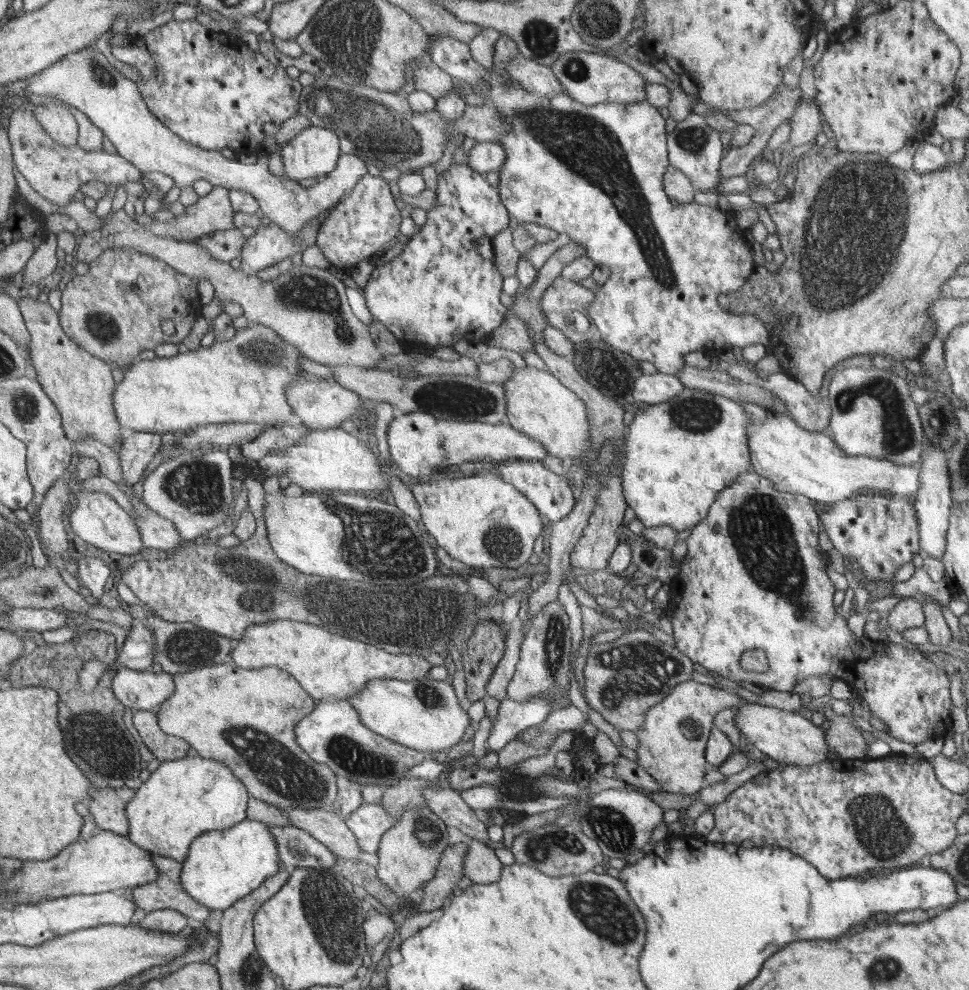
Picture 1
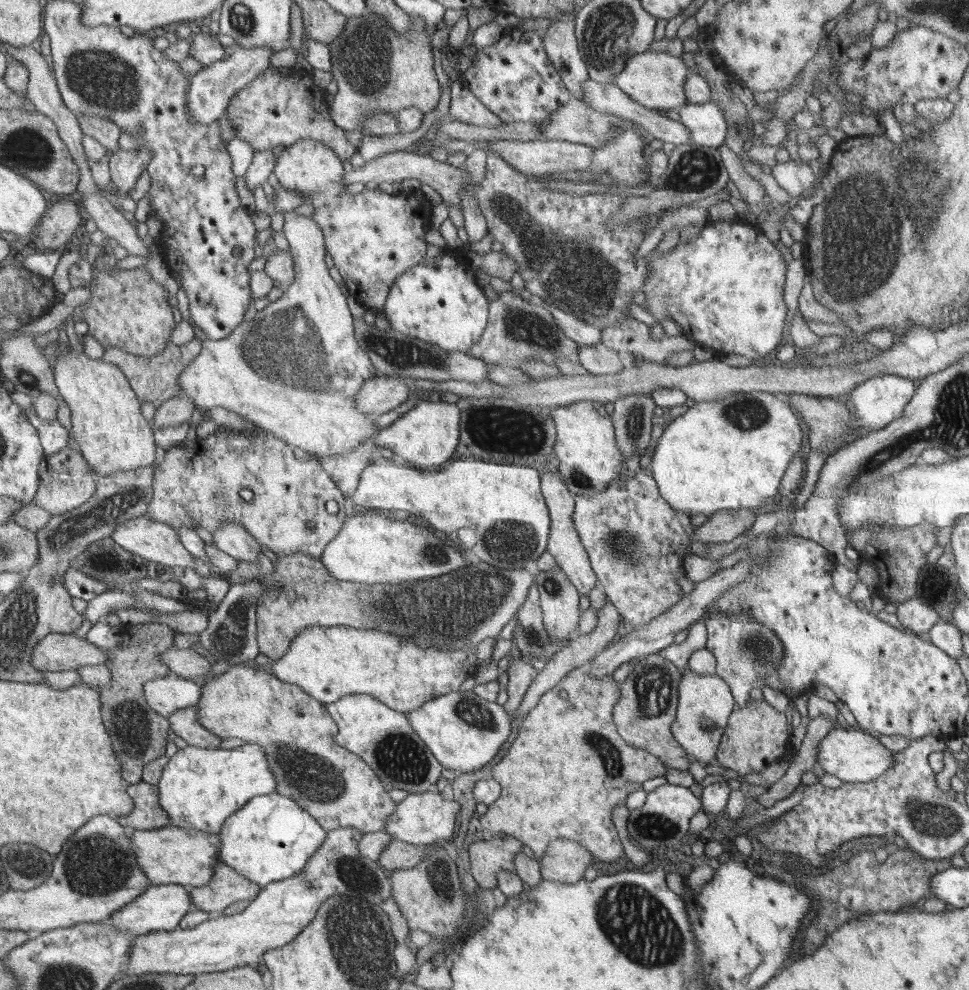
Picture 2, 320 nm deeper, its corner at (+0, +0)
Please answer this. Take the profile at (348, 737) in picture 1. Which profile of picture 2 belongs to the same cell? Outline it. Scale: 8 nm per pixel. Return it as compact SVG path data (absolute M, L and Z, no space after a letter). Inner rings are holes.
M372 695L343 696L326 704L326 708L337 723L337 743L361 756L381 777L386 788L401 789L409 794L424 793L428 786L438 782L444 768L422 737L418 736L405 712L390 708Z

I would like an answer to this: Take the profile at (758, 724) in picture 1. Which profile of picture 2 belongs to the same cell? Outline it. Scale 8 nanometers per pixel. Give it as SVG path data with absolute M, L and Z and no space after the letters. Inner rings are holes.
M834 727L819 744L817 754L818 772L836 776L845 783L866 783L876 780L895 762L895 752L889 751L875 733L855 728Z

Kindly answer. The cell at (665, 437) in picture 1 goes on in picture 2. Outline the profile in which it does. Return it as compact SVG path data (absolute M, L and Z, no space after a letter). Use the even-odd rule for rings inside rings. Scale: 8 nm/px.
M738 392L722 400L690 402L686 413L663 431L650 468L661 495L680 512L711 516L718 511L755 508L778 501L778 488L790 461L799 454L806 428L791 404L770 392Z

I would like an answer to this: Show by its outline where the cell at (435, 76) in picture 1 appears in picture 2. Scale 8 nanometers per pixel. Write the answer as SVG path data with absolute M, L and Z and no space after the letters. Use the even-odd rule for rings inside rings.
M454 81L450 88L451 105L448 120L486 127L496 127L502 124L498 116L486 108L476 95L465 87L463 81Z

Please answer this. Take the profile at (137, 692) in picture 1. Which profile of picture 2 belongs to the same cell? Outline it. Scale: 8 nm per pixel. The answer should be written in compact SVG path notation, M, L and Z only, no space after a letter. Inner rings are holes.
M170 673L159 679L147 680L142 693L158 714L169 718L176 711L196 707L201 699L202 686L199 681L193 682Z

